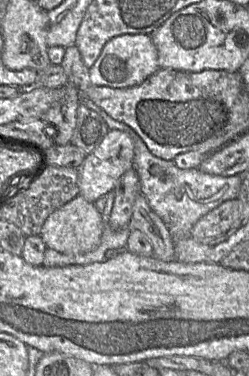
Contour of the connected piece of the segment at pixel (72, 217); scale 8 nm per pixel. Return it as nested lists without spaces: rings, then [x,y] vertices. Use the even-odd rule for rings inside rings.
[[[78,195],[46,219],[39,236],[47,248],[63,254],[84,254],[99,245],[105,225],[105,218],[96,209],[95,204]]]

